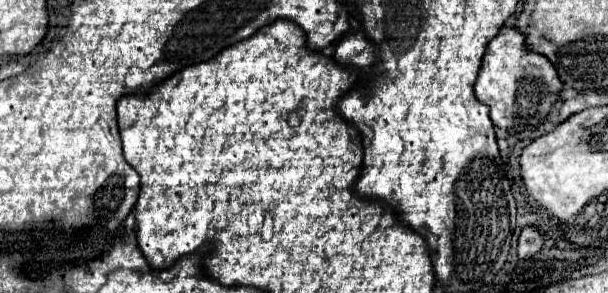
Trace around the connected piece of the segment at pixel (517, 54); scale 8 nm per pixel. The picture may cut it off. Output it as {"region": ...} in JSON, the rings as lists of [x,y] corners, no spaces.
{"region":[[[502,28],[502,32],[488,44],[478,80],[474,86],[476,98],[490,108],[494,126],[504,130],[530,130],[548,118],[552,108],[558,108],[562,82],[556,68],[538,52],[526,48],[526,34],[516,28]]]}

